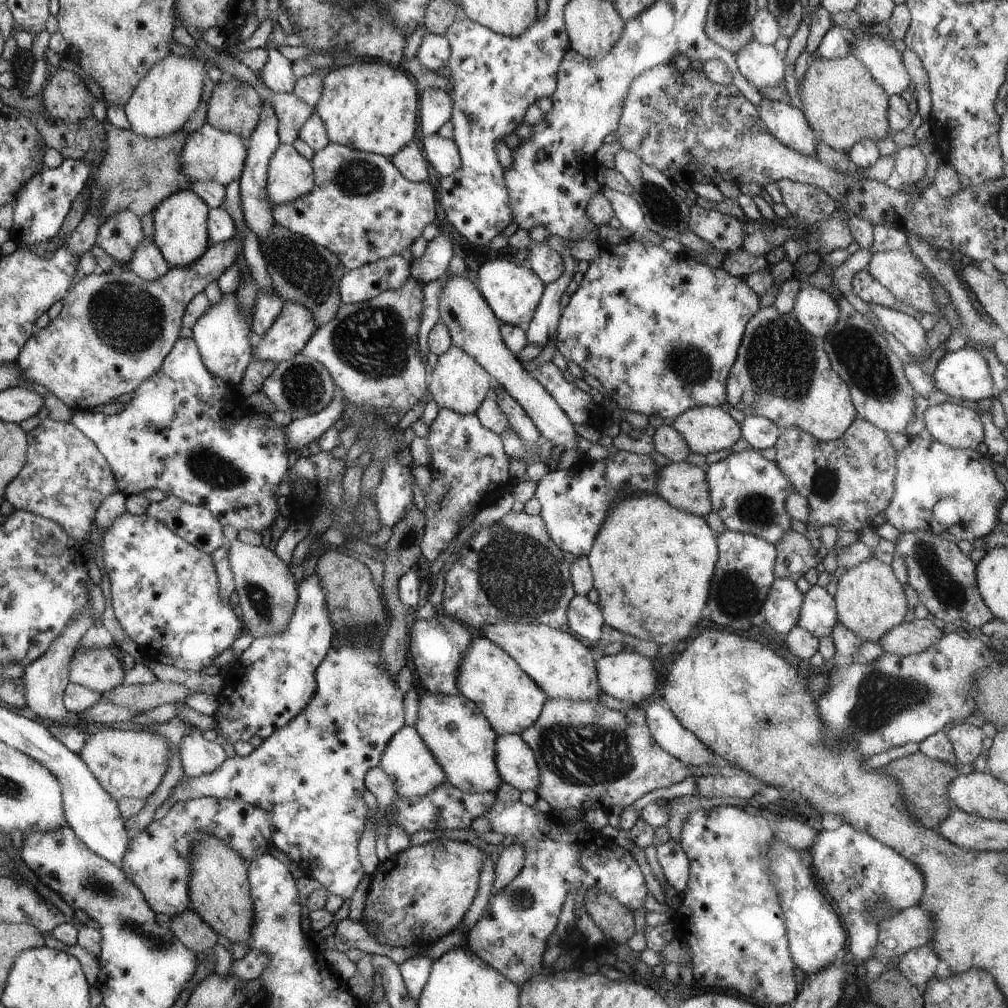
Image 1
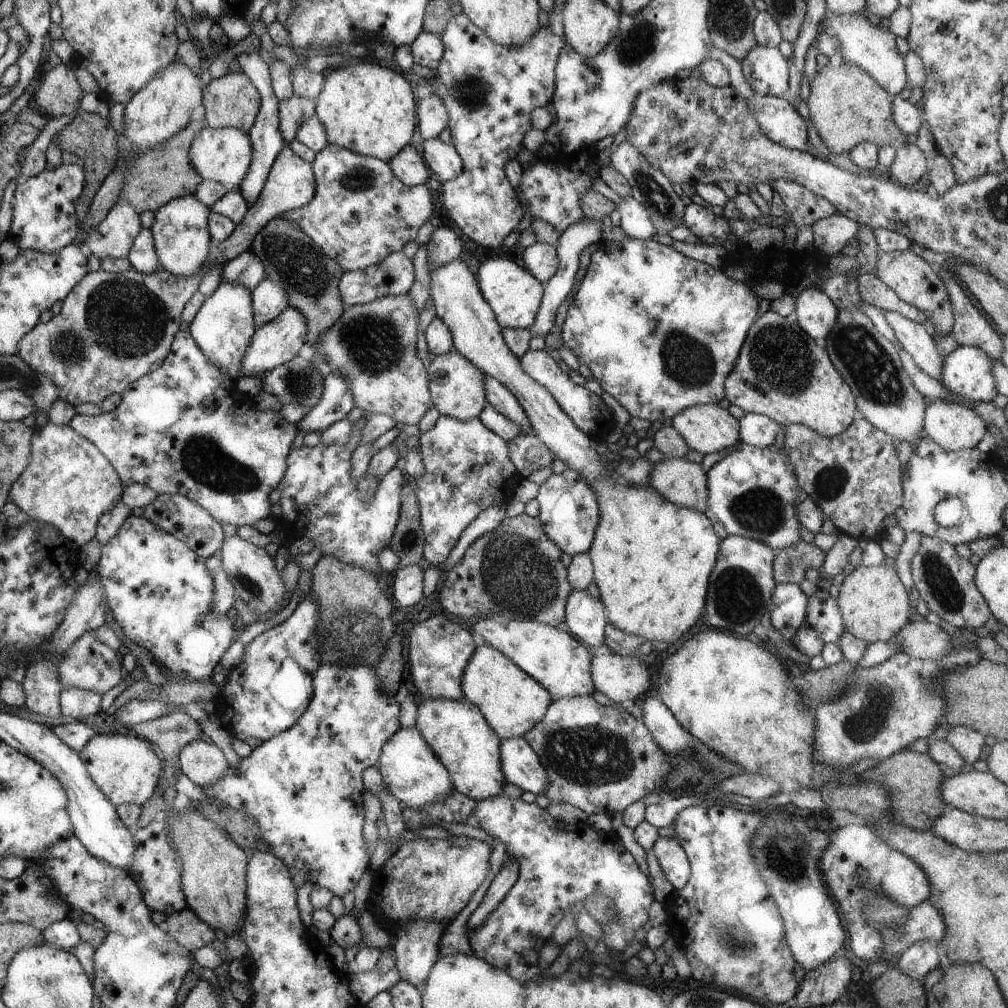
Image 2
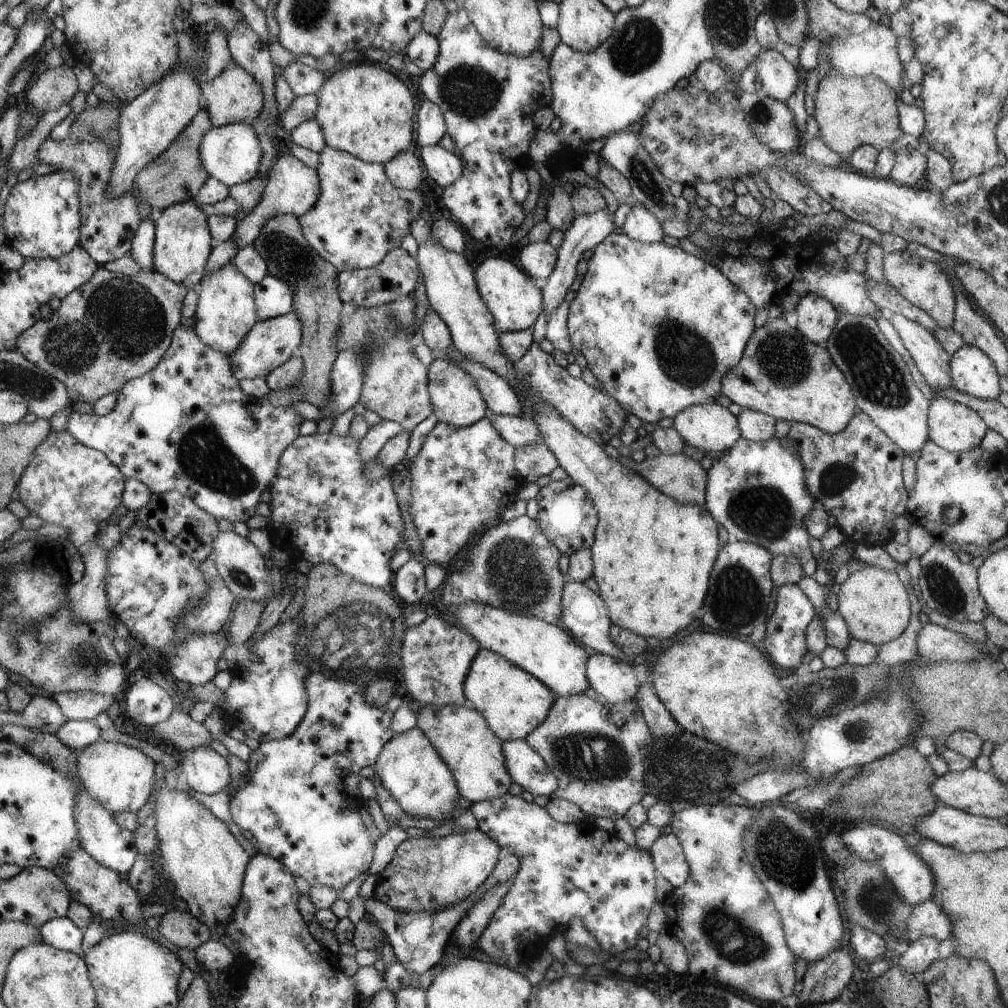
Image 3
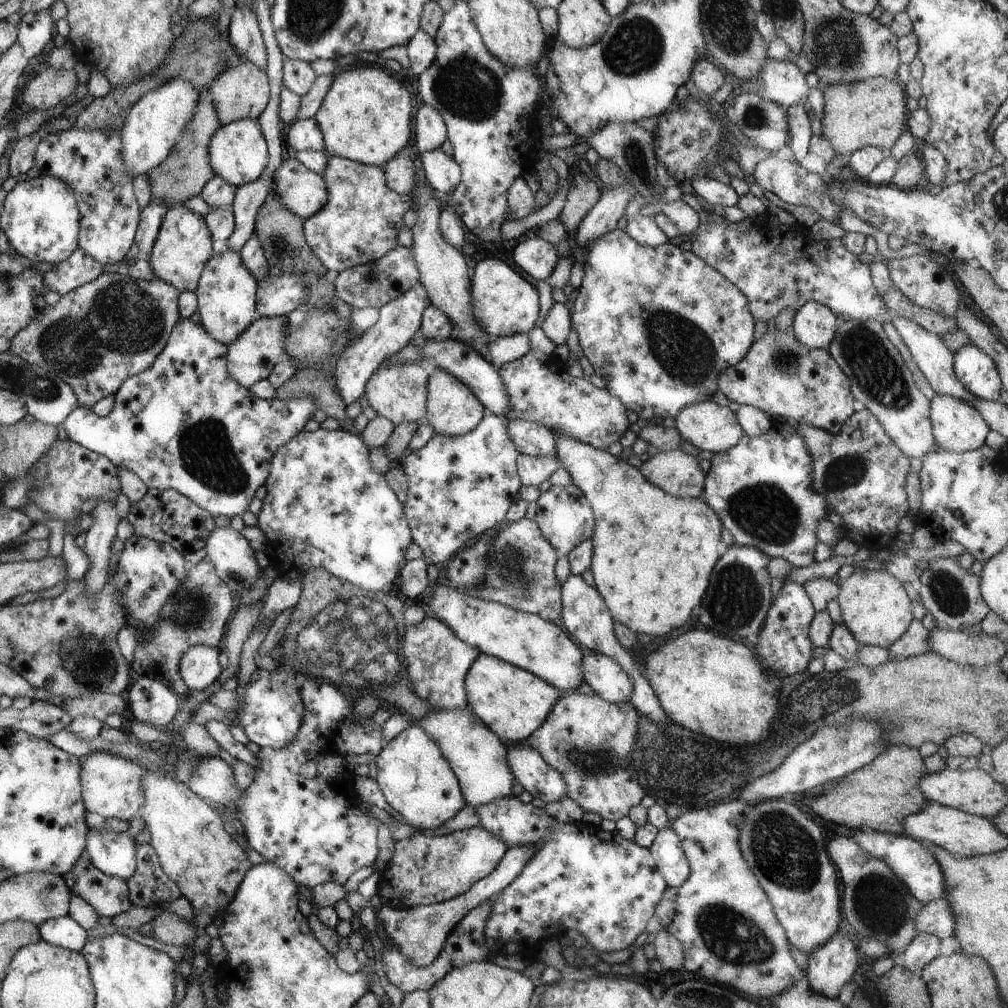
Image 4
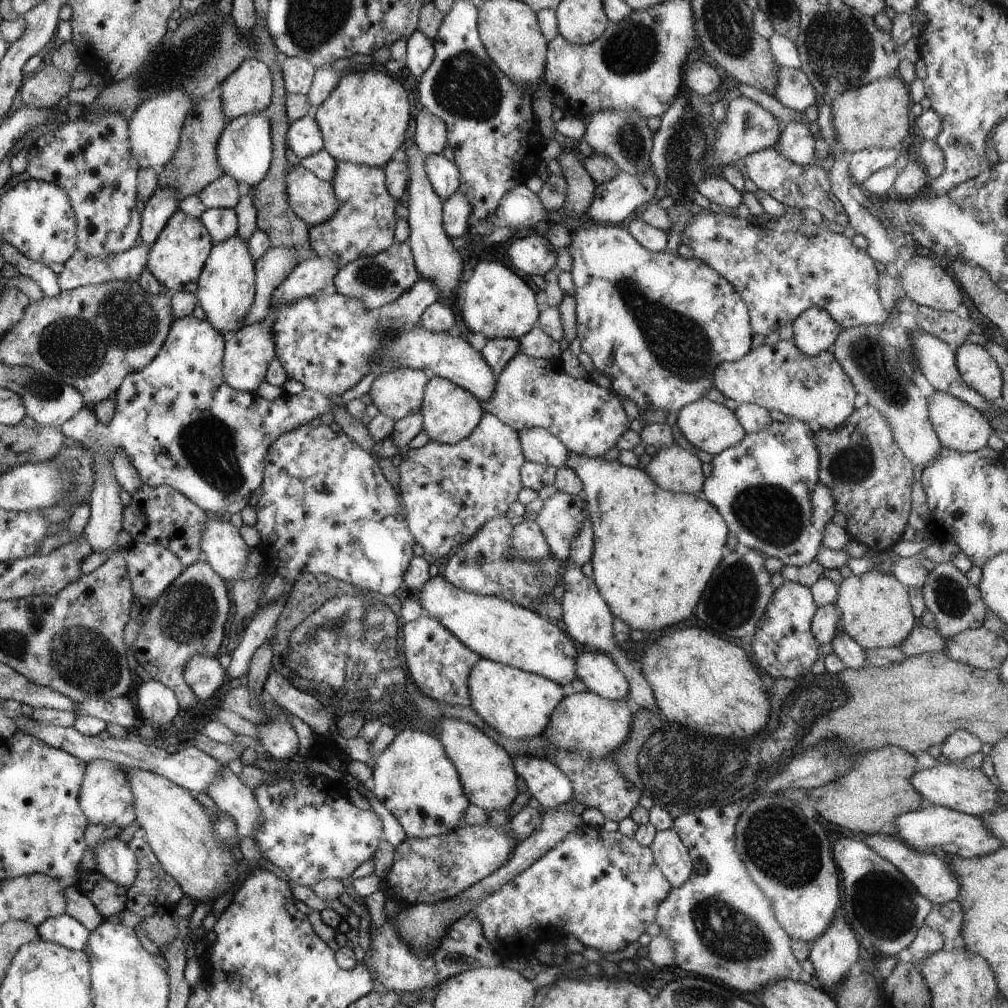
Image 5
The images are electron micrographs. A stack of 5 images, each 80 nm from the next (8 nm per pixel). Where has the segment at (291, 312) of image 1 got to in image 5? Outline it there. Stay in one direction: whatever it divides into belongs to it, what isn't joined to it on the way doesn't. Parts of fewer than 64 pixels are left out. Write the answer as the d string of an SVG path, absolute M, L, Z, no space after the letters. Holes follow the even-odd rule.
M271 318L252 323L241 328L240 331L230 333L225 337L224 365L225 380L238 391L248 391L256 394L257 388L265 380L268 374L269 364L277 358L276 336L273 333Z

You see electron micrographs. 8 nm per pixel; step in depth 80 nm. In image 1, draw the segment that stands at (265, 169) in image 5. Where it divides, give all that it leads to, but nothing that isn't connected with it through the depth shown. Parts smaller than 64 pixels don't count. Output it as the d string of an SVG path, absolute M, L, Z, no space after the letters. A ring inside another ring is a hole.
M204 123L200 129L189 134L185 140L184 150L181 152L182 172L192 182L214 181L226 186L233 180L240 179L244 170L245 160L248 158L248 146L236 133L224 132Z

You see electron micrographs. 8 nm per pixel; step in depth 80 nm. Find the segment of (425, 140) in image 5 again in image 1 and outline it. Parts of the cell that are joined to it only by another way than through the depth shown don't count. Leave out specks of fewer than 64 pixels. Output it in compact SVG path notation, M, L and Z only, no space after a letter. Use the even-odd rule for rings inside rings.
M420 88L419 118L424 135L437 133L443 124L451 120L453 100L449 92L439 88Z

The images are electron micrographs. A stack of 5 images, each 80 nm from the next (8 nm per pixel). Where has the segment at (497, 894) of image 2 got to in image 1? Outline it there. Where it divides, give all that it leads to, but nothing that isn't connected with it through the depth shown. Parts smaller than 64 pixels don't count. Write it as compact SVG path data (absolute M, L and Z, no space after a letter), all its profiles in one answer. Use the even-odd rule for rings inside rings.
M512 843L501 850L495 862L495 879L491 899L524 868L526 851L520 843Z

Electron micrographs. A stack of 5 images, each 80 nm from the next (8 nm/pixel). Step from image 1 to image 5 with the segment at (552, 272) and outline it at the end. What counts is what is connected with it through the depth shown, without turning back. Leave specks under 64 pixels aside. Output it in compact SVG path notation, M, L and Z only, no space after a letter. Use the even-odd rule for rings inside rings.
M537 234L525 235L523 238L512 240L508 248L511 264L518 268L521 275L543 276L556 267L557 250L546 240L546 237Z

